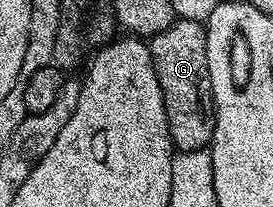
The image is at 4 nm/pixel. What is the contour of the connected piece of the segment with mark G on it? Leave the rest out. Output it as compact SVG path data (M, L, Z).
M176 19L155 37L149 38L150 54L164 95L170 140L178 153L196 151L209 146L214 138L214 96L208 75L206 26L200 21Z

